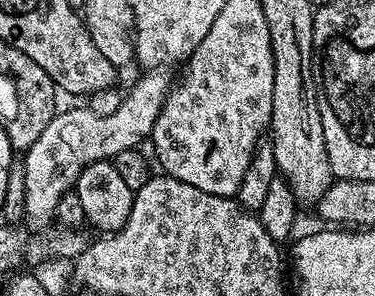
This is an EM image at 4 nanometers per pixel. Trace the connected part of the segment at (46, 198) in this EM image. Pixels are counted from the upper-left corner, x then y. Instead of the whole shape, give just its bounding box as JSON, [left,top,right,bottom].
[21,69,172,232]

